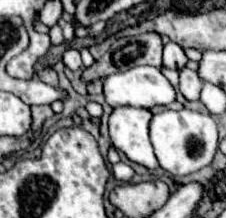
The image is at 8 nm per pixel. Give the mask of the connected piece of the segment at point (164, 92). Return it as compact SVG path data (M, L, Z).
M143 65L113 73L103 81L105 101L115 109L123 105L155 109L175 101L175 89L161 69Z

